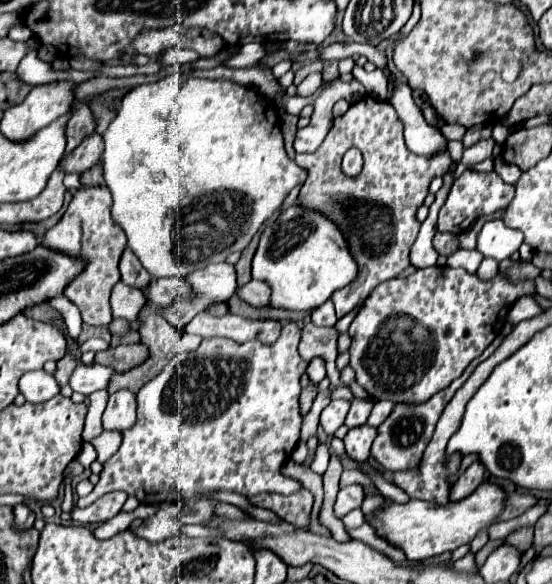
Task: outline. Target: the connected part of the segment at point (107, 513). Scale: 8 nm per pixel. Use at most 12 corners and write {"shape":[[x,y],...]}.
{"shape":[[110,492],[87,508],[73,507],[81,524],[105,522],[122,510],[126,492]]}

